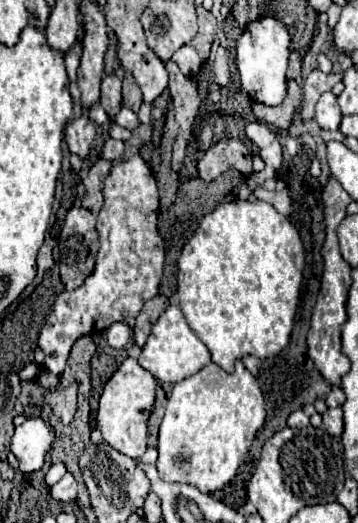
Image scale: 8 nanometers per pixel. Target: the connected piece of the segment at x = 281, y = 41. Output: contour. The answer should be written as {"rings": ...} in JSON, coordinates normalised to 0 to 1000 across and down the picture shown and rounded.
{"rings":[[[721,34],[693,46],[676,73],[665,76],[659,126],[670,141],[676,172],[726,199],[777,203],[799,187],[799,126],[804,126],[804,54],[771,34]]]}

